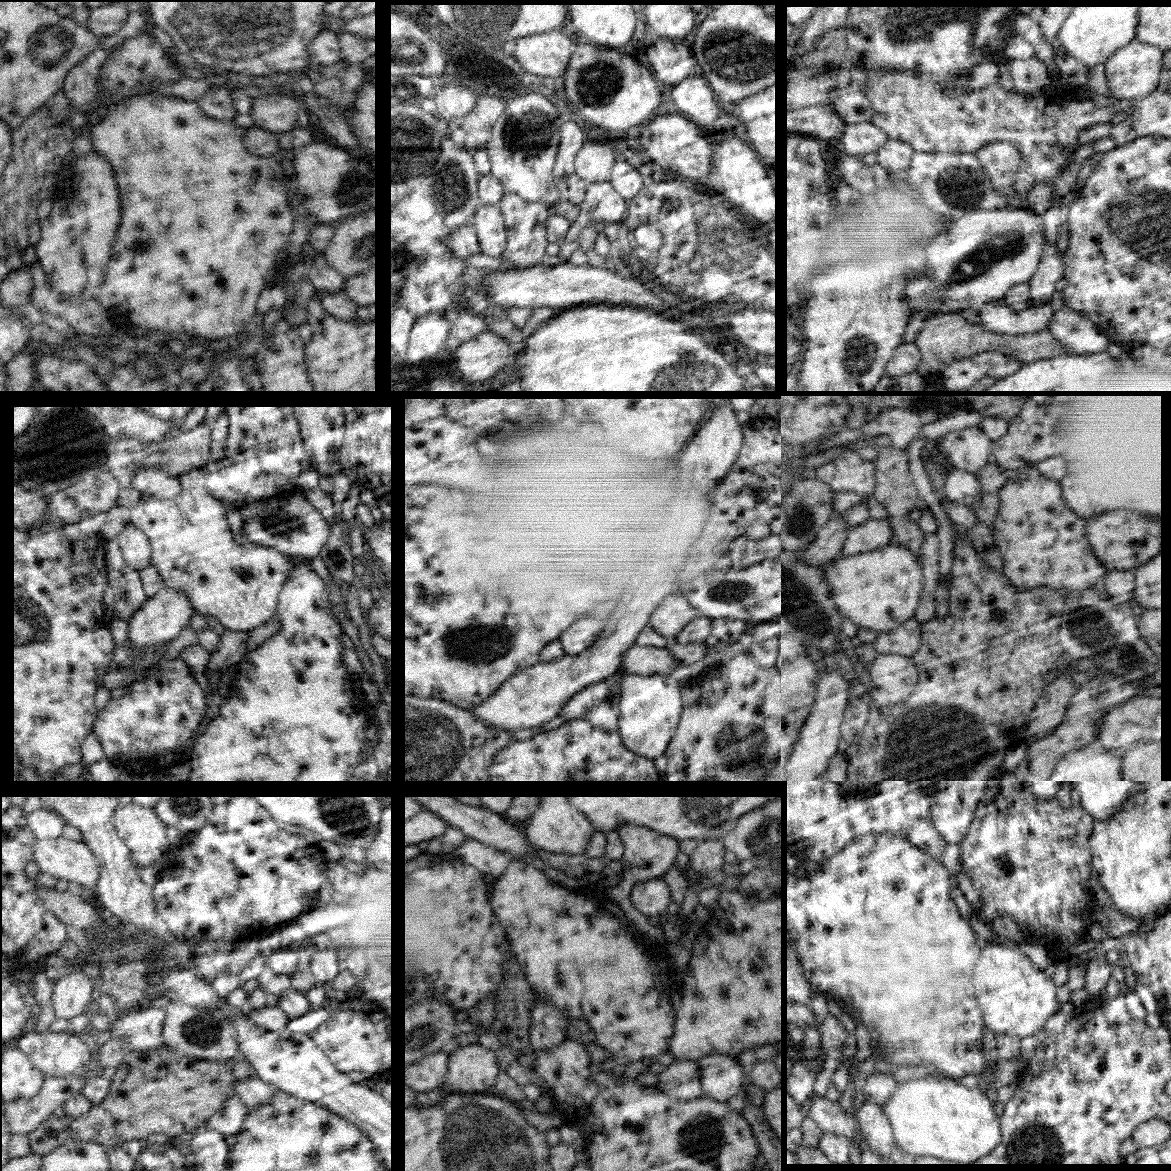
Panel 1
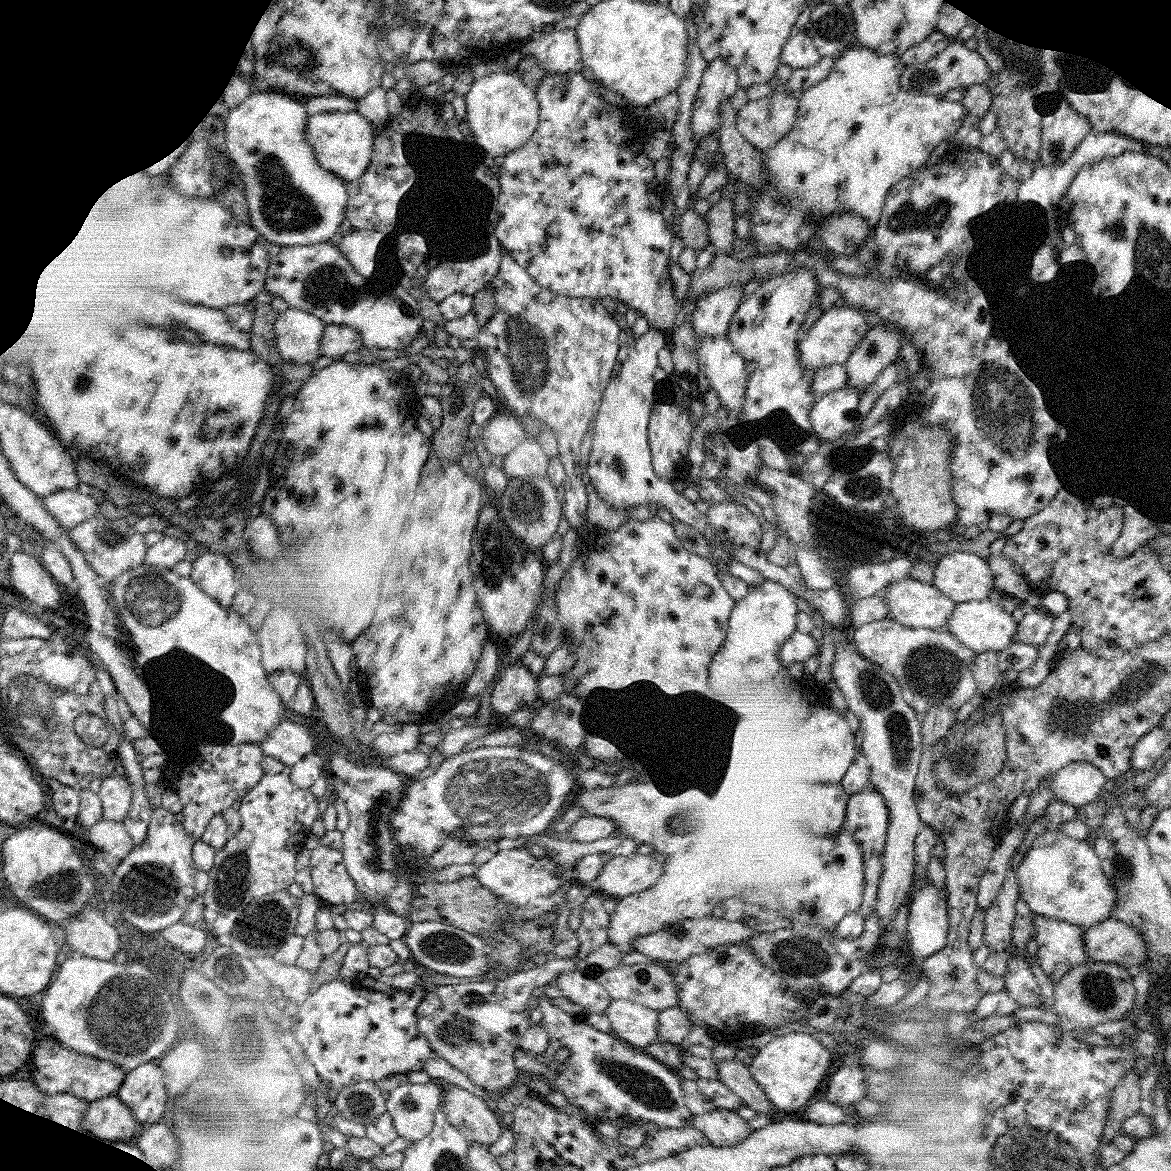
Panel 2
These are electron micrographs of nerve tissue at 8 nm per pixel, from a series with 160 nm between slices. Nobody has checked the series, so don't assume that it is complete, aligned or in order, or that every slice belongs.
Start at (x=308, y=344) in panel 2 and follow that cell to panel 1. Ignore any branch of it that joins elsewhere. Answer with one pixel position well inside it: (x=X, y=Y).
(x=721, y=1076)

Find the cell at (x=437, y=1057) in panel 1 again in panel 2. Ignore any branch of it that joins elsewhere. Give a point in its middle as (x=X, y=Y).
(x=529, y=456)

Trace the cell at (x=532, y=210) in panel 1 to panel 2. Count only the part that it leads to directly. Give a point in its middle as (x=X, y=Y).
(x=223, y=774)

